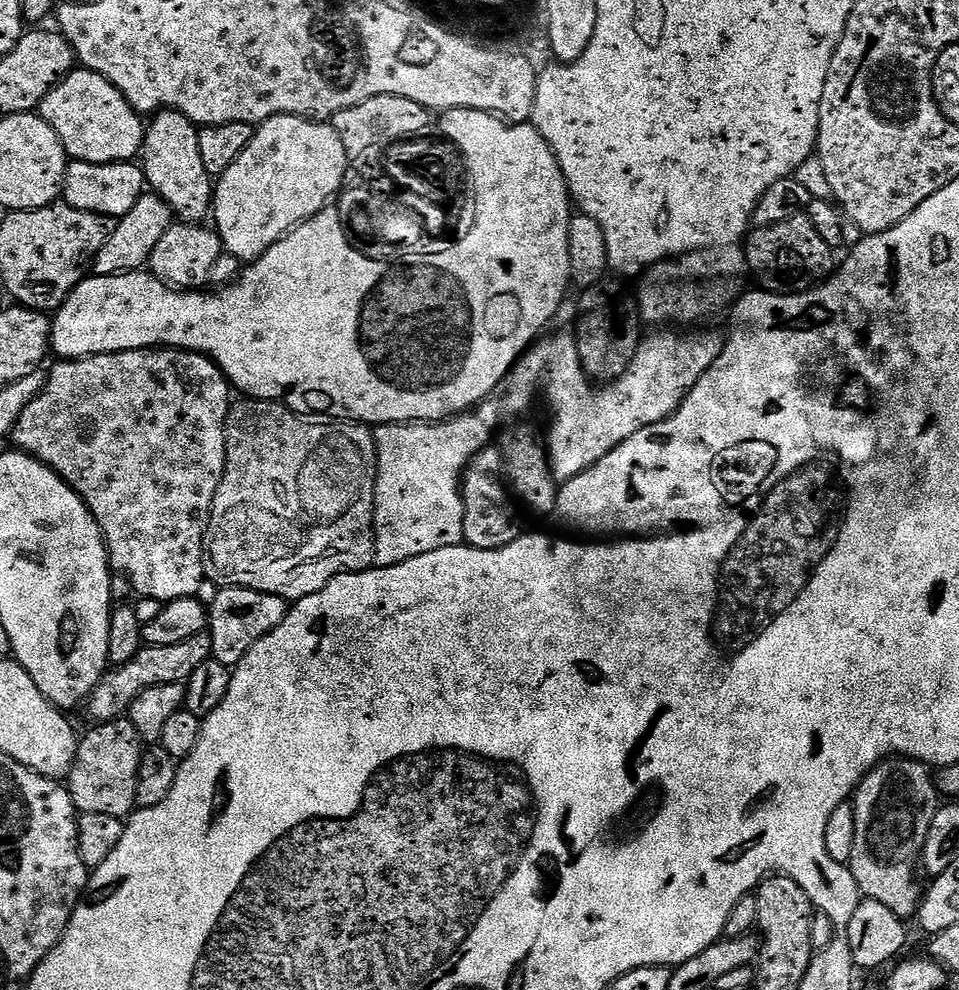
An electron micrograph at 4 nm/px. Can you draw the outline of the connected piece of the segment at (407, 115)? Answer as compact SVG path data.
M382 94L374 98L366 98L366 102L358 102L358 106L350 106L338 115L331 117L332 128L342 140L344 152L350 158L360 158L371 148L383 150L391 145L407 142L419 137L434 120L433 113L423 108L410 98L398 98L390 94Z

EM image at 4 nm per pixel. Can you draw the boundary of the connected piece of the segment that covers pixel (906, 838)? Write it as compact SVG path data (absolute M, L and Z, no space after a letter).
M889 758L864 775L864 781L856 788L850 803L854 808L854 850L850 850L846 866L854 874L861 897L880 902L895 916L915 917L922 899L922 884L920 888L916 870L918 872L926 834L930 834L938 807L938 793L929 765L907 758Z

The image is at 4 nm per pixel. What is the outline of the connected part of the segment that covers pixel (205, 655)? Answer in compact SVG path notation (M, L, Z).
M207 634L194 638L186 638L186 642L178 642L178 646L158 646L157 648L141 647L139 654L130 662L113 667L102 679L100 685L92 691L86 701L86 709L93 716L93 721L107 722L119 720L127 713L128 707L142 694L142 690L150 690L150 686L166 686L167 684L184 684L212 655L212 643Z

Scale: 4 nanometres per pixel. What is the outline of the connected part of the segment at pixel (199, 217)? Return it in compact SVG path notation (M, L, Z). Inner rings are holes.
M161 110L147 121L144 129L144 144L140 148L138 163L144 169L145 185L171 209L173 217L185 224L199 224L209 219L212 211L214 180L202 166L202 154L198 154L198 128L183 115Z

